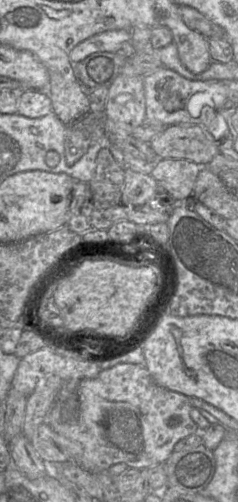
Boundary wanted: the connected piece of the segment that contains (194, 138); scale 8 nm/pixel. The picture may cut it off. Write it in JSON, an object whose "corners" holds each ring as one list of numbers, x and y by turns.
{"corners":[[194,124,167,126,149,145,160,159,184,159,207,166,219,154,214,137]]}

